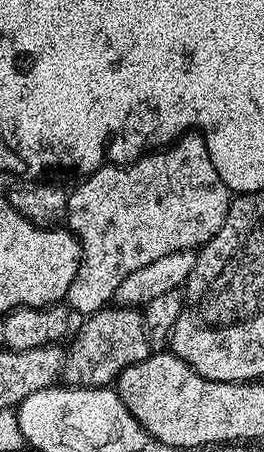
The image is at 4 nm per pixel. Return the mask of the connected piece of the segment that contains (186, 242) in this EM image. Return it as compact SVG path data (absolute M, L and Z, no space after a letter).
M198 132L182 134L175 142L144 154L141 158L137 158L135 162L99 166L93 174L87 175L83 180L80 180L76 187L71 187L68 196L66 226L67 229L76 235L76 239L80 241L80 263L78 264L78 272L68 289L67 305L75 313L77 310L80 316L87 316L105 309L115 299L118 292L118 284L122 284L122 280L126 280L126 276L130 276L130 272L138 272L138 268L146 268L146 264L154 264L154 260L158 260L162 256L170 256L170 252L196 250L203 246L205 242L210 241L214 236L214 232L218 232L218 228L222 228L222 224L226 220L229 201L230 191L228 185L222 180L222 176L218 176L218 172L210 160L210 152L206 148L206 140Z

